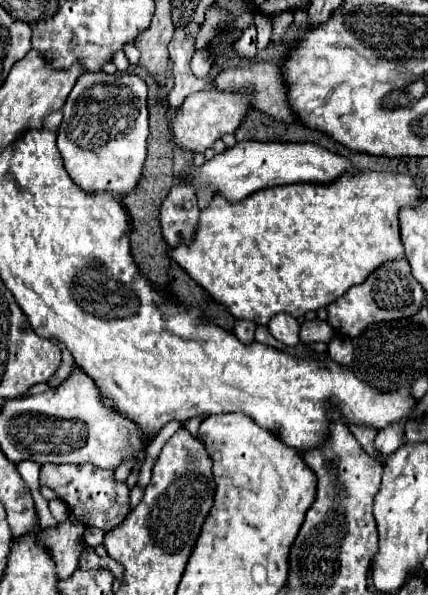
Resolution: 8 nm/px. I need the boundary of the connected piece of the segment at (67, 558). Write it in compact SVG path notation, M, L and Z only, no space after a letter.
M70 515L64 523L58 523L58 527L52 529L44 529L44 535L40 535L40 539L44 539L44 545L56 559L58 579L72 575L72 571L78 569L80 557L88 551L88 547L82 545L84 531L86 523L76 515Z

